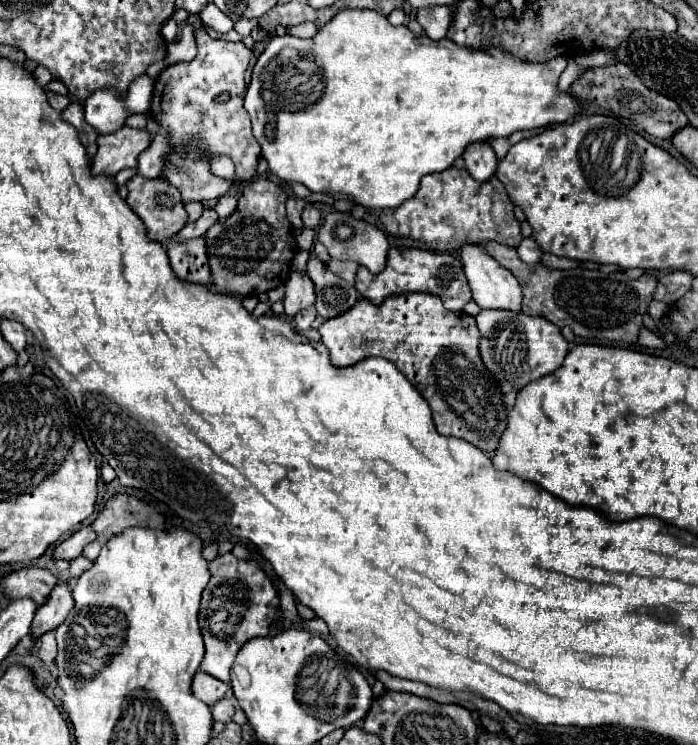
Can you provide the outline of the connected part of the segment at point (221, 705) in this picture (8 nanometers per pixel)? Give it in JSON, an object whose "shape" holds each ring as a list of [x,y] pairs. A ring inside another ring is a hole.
{"shape":[[[222,698],[220,702],[216,702],[214,706],[212,706],[212,716],[214,716],[214,720],[220,720],[220,722],[230,722],[232,720],[232,716],[234,716],[234,702],[230,700],[230,698]]]}

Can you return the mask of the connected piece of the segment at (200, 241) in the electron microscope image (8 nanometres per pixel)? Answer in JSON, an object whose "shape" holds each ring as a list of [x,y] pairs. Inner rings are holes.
{"shape":[[[204,236],[190,242],[178,242],[176,238],[170,238],[168,256],[172,270],[178,274],[178,278],[198,284],[210,284],[210,266],[206,258]]]}

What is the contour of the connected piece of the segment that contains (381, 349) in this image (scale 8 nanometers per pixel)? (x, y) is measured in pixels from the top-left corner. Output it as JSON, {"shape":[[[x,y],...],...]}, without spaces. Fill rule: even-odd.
{"shape":[[[404,294],[388,296],[380,306],[374,306],[370,300],[358,300],[346,314],[322,322],[318,332],[322,336],[322,344],[330,352],[332,364],[338,368],[354,366],[370,356],[380,356],[396,364],[396,368],[420,390],[432,408],[432,418],[440,434],[462,438],[486,452],[488,458],[494,456],[500,436],[506,430],[506,406],[504,394],[500,386],[496,386],[496,378],[480,358],[480,332],[472,316],[466,312],[448,312],[442,306],[442,300],[434,294]]]}

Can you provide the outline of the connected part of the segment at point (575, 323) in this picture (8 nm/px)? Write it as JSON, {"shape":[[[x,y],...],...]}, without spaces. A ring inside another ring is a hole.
{"shape":[[[480,242],[500,266],[510,270],[524,292],[522,300],[522,312],[528,316],[542,316],[548,322],[554,322],[558,328],[564,328],[566,324],[572,328],[572,332],[578,338],[600,342],[600,340],[610,340],[610,342],[628,342],[634,344],[636,340],[632,338],[632,330],[642,326],[642,318],[646,314],[648,302],[652,300],[652,292],[656,288],[656,278],[654,276],[640,276],[638,280],[628,280],[622,272],[616,274],[604,274],[598,270],[588,270],[588,268],[572,268],[572,270],[550,270],[542,264],[528,266],[524,264],[516,248],[502,246],[498,242]]]}

